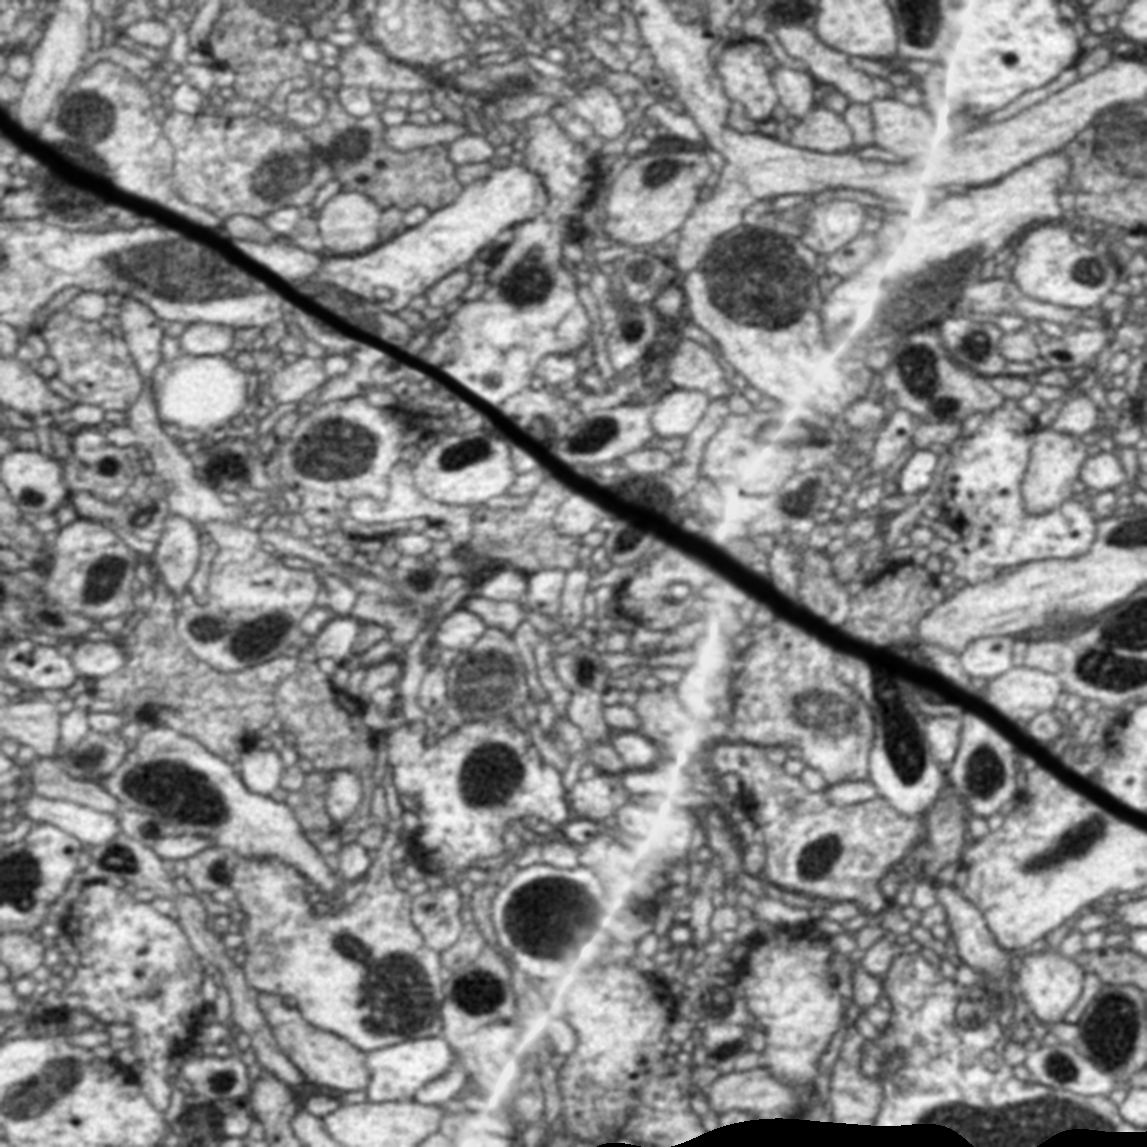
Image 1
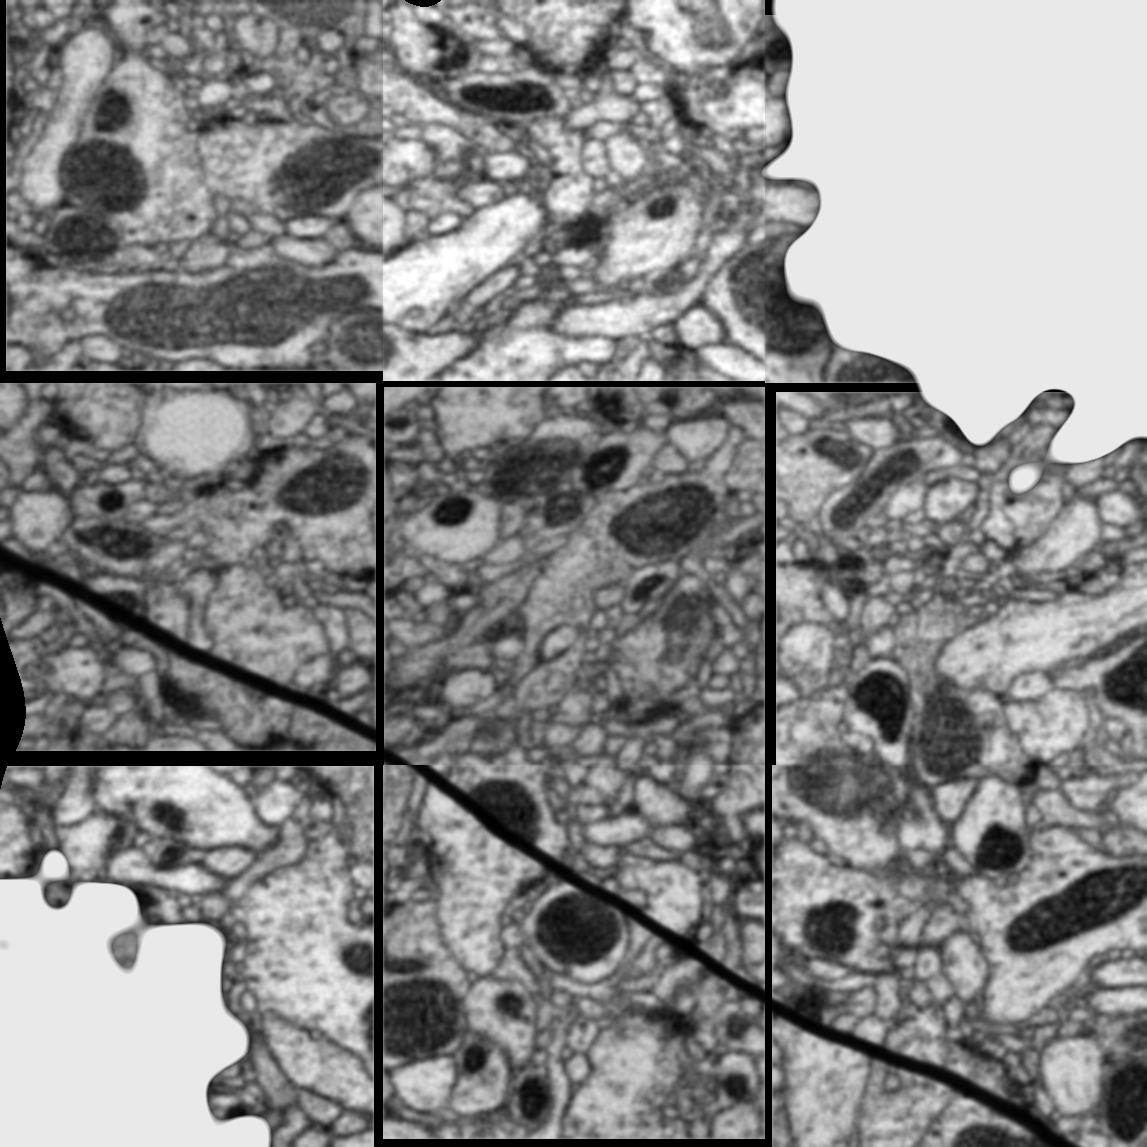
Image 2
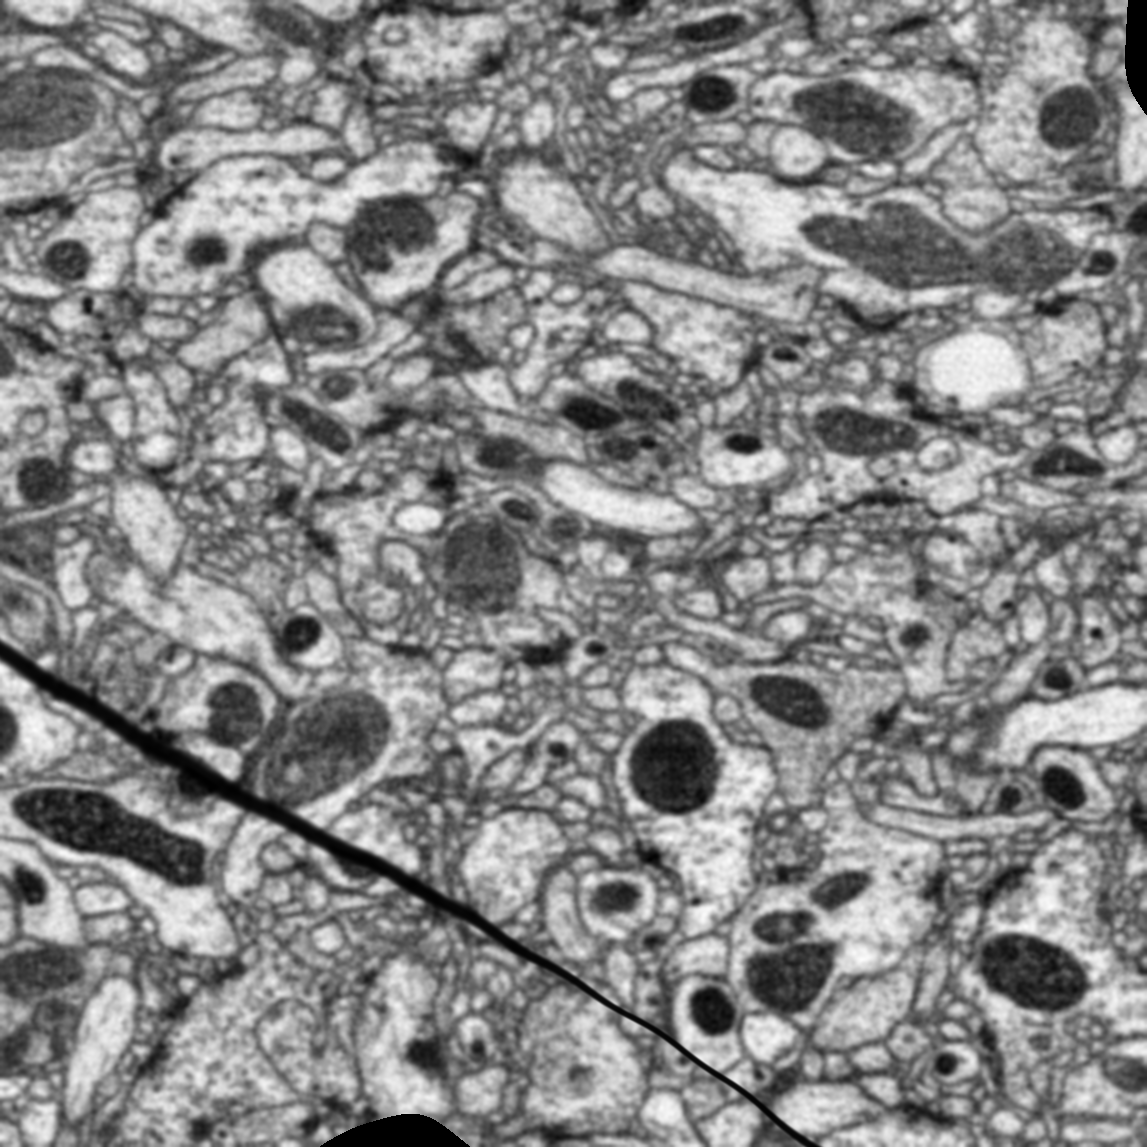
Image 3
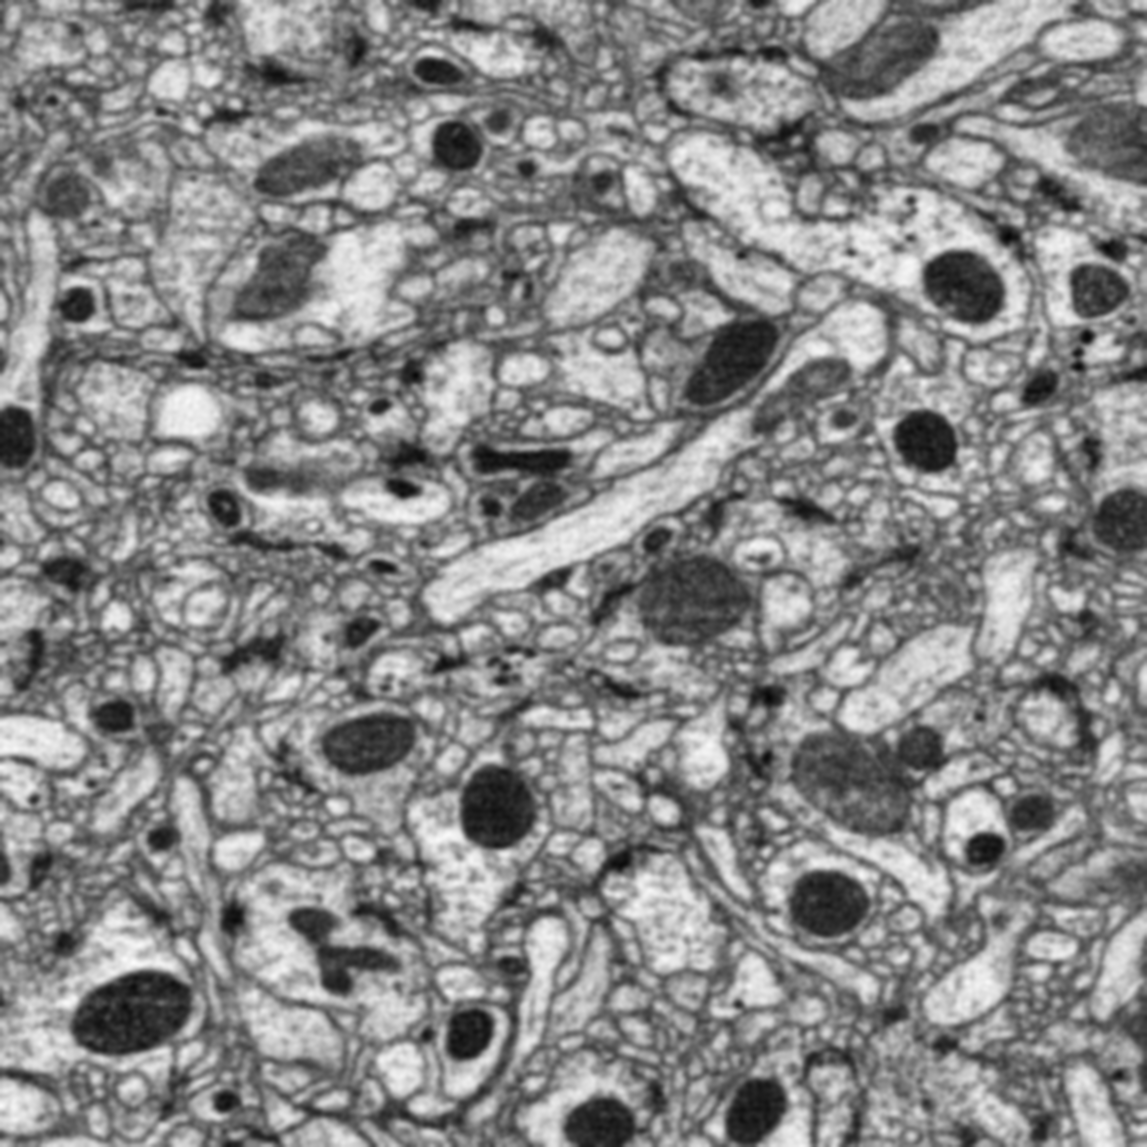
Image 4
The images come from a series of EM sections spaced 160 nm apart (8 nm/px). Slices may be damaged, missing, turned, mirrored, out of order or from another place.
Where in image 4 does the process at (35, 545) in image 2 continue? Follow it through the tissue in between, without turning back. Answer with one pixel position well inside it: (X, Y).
(59, 493)

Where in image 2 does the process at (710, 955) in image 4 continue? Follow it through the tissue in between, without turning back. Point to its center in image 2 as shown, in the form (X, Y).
(672, 915)

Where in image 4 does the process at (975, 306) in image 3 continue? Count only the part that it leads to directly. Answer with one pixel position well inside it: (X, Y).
(158, 340)

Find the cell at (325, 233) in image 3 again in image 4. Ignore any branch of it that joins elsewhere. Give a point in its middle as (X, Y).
(821, 292)

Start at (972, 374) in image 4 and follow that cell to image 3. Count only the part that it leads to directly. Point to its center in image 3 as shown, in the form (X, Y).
(165, 331)

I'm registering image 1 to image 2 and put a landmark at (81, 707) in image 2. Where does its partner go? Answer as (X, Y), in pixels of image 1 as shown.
(62, 706)

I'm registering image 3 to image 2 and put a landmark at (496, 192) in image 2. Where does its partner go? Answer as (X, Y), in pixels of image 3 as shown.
(679, 124)

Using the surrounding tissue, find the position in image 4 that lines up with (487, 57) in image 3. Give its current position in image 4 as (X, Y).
(679, 93)

